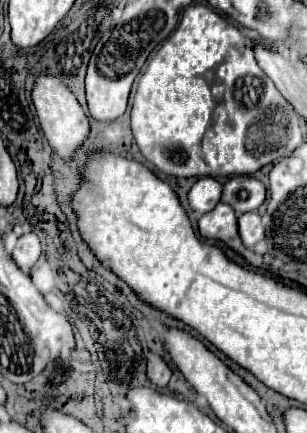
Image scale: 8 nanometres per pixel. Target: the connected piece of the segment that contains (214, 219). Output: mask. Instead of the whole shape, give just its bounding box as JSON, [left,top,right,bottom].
[198,202,262,266]

